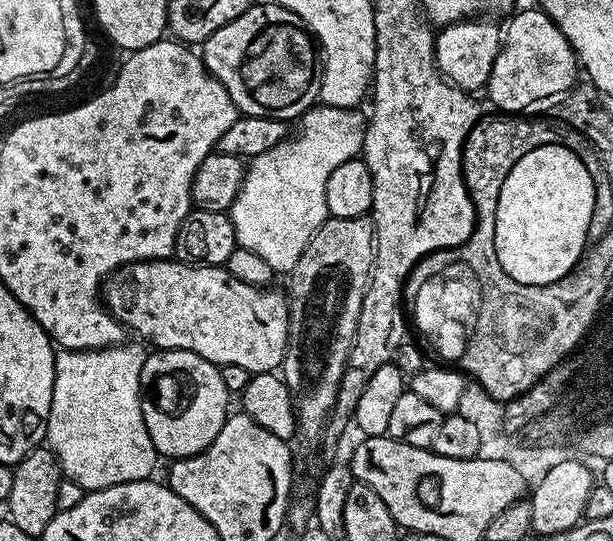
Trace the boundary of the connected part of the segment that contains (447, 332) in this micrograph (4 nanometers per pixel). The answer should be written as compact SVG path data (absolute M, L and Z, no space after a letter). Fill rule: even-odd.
M504 113L496 117L500 119L485 118L473 125L464 139L464 156L460 162L464 170L464 184L476 214L476 223L472 227L470 237L462 245L448 247L445 251L436 251L432 255L427 255L412 268L412 273L406 280L406 311L410 316L411 330L418 337L426 337L426 335L420 335L422 329L426 329L430 331L432 337L436 337L434 341L440 345L440 351L442 351L435 355L437 360L443 361L444 358L450 357L450 349L456 349L458 343L460 343L458 347L462 347L462 341L460 341L460 335L464 335L462 325L464 321L468 321L468 319L462 319L462 293L466 291L466 299L470 303L474 299L478 301L476 289L474 285L470 285L470 281L474 279L472 273L478 273L476 269L480 267L480 263L484 263L484 257L493 255L496 251L494 225L498 213L498 197L510 169L514 169L514 165L518 165L520 158L530 153L530 149L538 149L542 145L562 145L570 149L570 153L581 154L581 136L578 129L555 117L547 119L544 115L532 114L536 113ZM480 247L486 247L486 249L480 249ZM434 263L438 263L436 265L438 287L430 289L430 271L434 269L432 267ZM442 301L452 301L452 305L442 307Z

